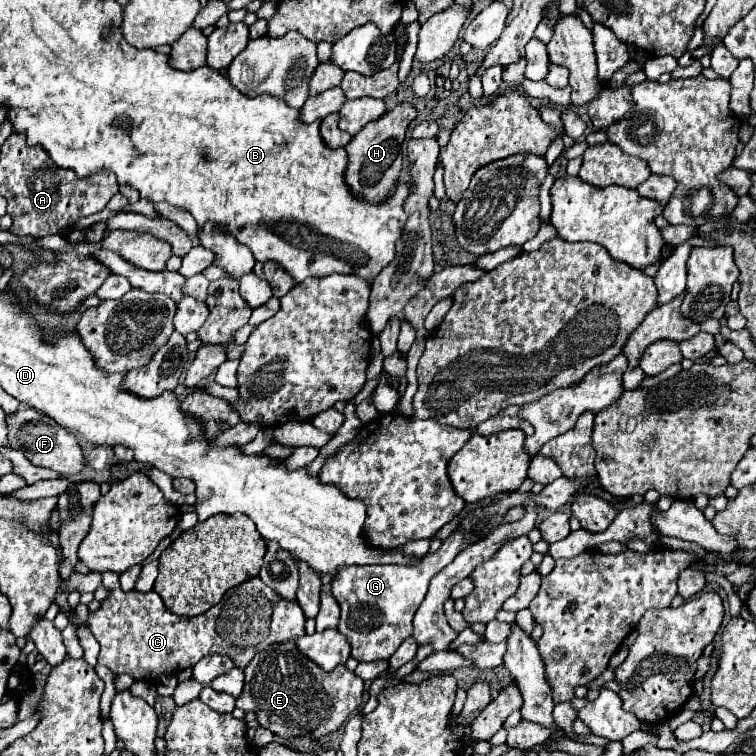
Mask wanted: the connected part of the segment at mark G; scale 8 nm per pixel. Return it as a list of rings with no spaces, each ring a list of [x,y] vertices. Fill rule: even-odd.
[[[454,530],[440,546],[438,552],[426,554],[416,566],[346,566],[340,568],[338,576],[332,580],[332,594],[342,608],[342,618],[338,630],[348,638],[352,652],[350,656],[358,662],[370,660],[388,660],[396,648],[412,636],[412,618],[418,606],[422,604],[430,580],[444,566],[448,566],[454,556],[464,548],[462,532]],[[366,626],[366,628],[354,628]]]

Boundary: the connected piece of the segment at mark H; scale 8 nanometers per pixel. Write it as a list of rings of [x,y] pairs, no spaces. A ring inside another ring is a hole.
[[[400,102],[394,110],[382,114],[372,124],[366,124],[348,144],[348,168],[346,182],[360,198],[370,202],[380,202],[388,192],[394,190],[400,170],[402,170],[402,142],[406,136],[408,124],[416,118],[416,108],[410,102]]]

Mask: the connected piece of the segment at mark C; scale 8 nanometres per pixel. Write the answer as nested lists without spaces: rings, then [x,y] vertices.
[[[104,572],[102,578],[104,578],[102,584],[110,594],[102,602],[102,606],[96,612],[90,612],[90,616],[88,616],[92,634],[100,642],[98,664],[106,666],[114,674],[128,674],[134,680],[144,680],[144,682],[154,684],[164,674],[178,674],[186,668],[192,668],[206,654],[224,654],[234,662],[236,668],[246,670],[246,666],[250,664],[250,660],[254,658],[256,652],[266,650],[274,644],[296,640],[298,636],[304,636],[304,620],[306,618],[304,618],[302,608],[298,608],[296,602],[282,600],[260,578],[250,578],[244,584],[230,588],[216,606],[212,606],[208,612],[204,612],[200,616],[178,616],[178,614],[170,612],[154,590],[146,592],[146,594],[142,594],[138,590],[124,592],[120,588],[118,574],[114,574],[114,572]]]

